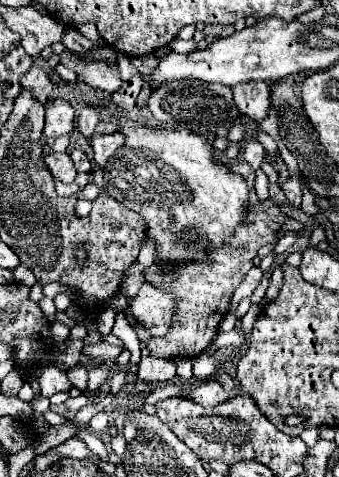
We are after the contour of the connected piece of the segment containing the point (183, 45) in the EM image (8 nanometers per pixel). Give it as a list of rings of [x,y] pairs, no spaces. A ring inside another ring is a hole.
[[[176,38],[171,42],[171,50],[177,51],[177,53],[187,53],[187,51],[193,51],[196,47],[197,43],[194,39],[182,40]]]

